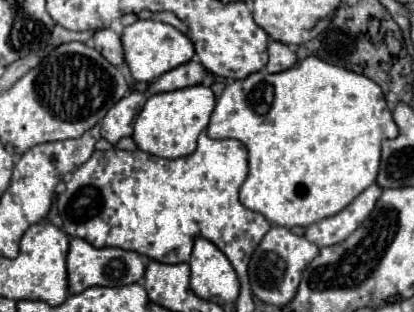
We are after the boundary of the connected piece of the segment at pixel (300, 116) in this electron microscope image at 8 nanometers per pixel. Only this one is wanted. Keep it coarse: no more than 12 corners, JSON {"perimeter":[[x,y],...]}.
{"perimeter":[[309,56],[231,82],[207,136],[249,152],[241,204],[339,214],[397,124],[373,80]]}

